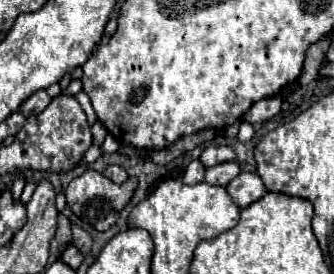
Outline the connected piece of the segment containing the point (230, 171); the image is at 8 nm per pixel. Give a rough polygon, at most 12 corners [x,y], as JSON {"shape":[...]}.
{"shape":[[238,162],[206,168],[206,182],[226,186],[240,174]]}

